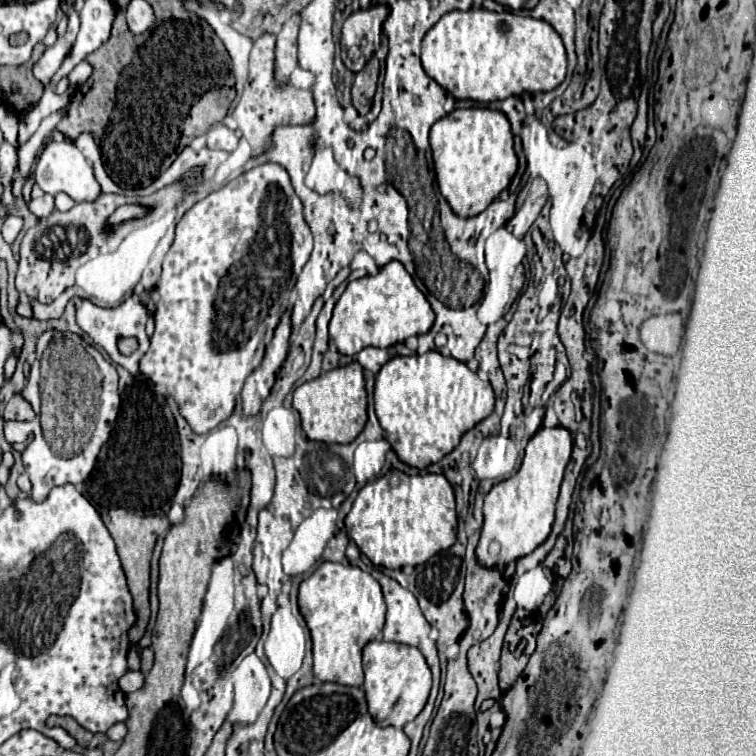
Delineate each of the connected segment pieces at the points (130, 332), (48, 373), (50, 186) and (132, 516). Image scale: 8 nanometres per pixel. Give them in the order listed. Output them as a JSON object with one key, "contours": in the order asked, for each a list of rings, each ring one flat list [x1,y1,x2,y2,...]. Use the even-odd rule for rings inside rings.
{"contours":[[[126,298,120,306,116,308,100,308,96,304,92,304,90,300,82,300,82,304,76,308,76,322,78,326,92,338,92,342,100,348,104,348,108,352,108,356,112,358,112,362,124,366,130,374,136,374,138,372,138,364,140,364,140,358,148,352,148,346,150,346,150,338,146,336,146,318,148,318,148,310,142,302,134,300,134,298],[118,338,138,338,140,346,134,354,130,356,122,356,120,350,118,350]],[[48,330,36,342,36,362,32,364,28,384,22,390,22,396,32,404,36,418,30,422,4,422,4,434,10,444,26,442,32,434,32,442,22,452,22,462,32,482,30,498,34,502,44,502,54,486,68,482,80,484,92,472,98,452,102,444,110,438,112,424,118,416,118,372,108,360,104,360,104,356,94,346,88,346,78,334]],[[64,140,64,142,48,142,46,144,46,148,36,158,34,178,36,178,36,184,44,192,48,192,48,194,64,192,76,202,94,202,100,196,100,184,94,178,92,166,86,162,84,154,68,140]],[[110,510,108,518,106,518,106,526,108,526,108,530,110,530,110,534,112,534,114,542,116,542,118,556,122,560,122,568,126,572,128,588,130,588,130,594,132,594,132,600,134,600,136,624,130,628,128,636,130,636,132,644,138,644,142,634,144,634,144,630,146,630,148,618,150,618,150,604,148,604,150,556,152,556,156,538,166,534,166,530,170,528,170,522,168,522,168,516,140,516,134,510]]]}

